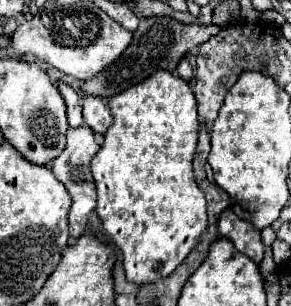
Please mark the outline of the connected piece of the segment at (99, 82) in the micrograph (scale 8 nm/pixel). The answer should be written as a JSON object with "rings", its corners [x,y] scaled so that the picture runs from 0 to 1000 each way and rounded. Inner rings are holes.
{"rings":[[[512,56],[512,62],[485,62],[471,101],[457,108],[457,134],[450,147],[430,160],[430,173],[388,206],[388,219],[368,219],[347,245],[299,258],[285,271],[285,297],[299,310],[333,310],[333,317],[388,317],[409,297],[423,297],[430,284],[450,284],[491,258],[505,258],[512,245],[567,225],[581,239],[601,239],[608,206],[670,154],[684,154],[691,141],[704,141],[718,121],[753,114],[759,88],[753,82],[698,82],[698,75],[615,75],[608,62],[588,56]]]}

